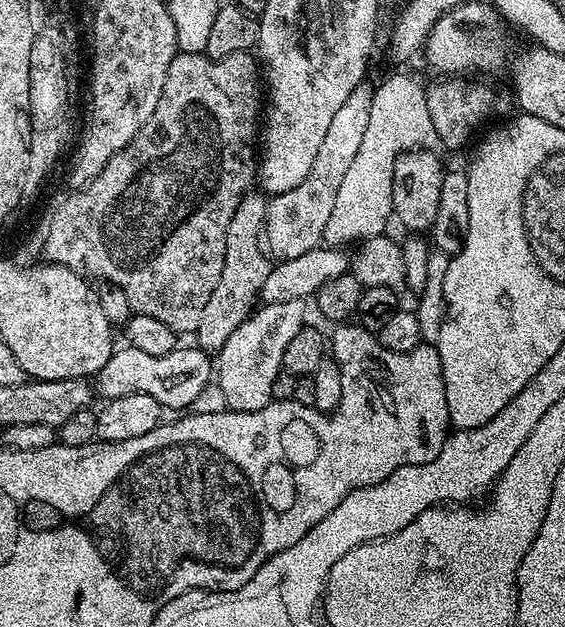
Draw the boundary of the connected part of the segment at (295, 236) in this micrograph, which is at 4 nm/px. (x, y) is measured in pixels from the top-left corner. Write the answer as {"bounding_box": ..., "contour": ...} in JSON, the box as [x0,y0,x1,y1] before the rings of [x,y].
{"bounding_box":[264,80,374,259],"contour":[[[365,80],[356,86],[354,92],[346,96],[346,104],[342,104],[342,108],[338,108],[338,113],[330,119],[330,129],[322,139],[318,156],[314,156],[314,165],[310,172],[306,172],[306,180],[302,180],[298,188],[290,188],[290,192],[271,195],[264,221],[264,241],[273,259],[302,256],[302,252],[310,252],[321,245],[326,220],[330,220],[342,176],[346,176],[354,156],[358,156],[366,124],[370,122],[370,104],[374,93],[373,83],[370,82]]]}

